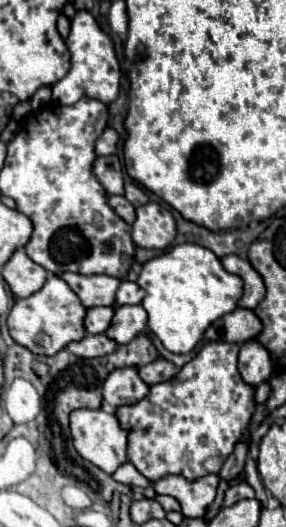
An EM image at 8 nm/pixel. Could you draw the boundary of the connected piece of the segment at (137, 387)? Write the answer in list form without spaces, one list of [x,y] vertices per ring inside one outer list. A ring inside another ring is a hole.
[[[115,368],[103,382],[103,400],[113,408],[135,404],[147,394],[149,386],[139,378],[137,368]]]

